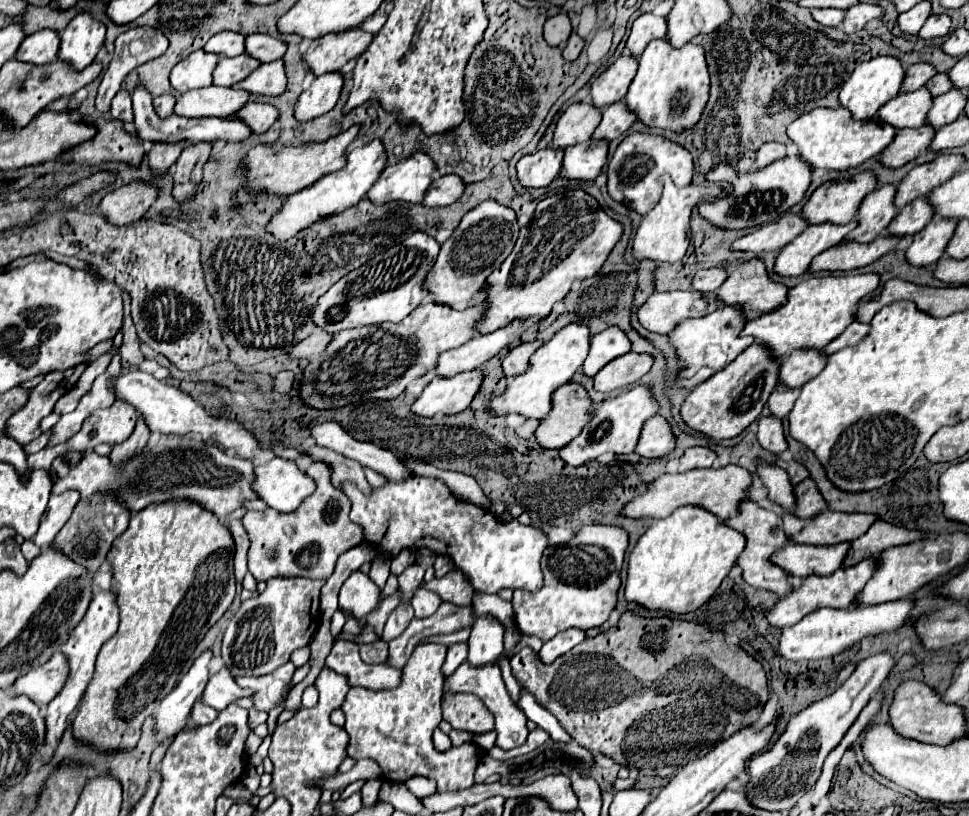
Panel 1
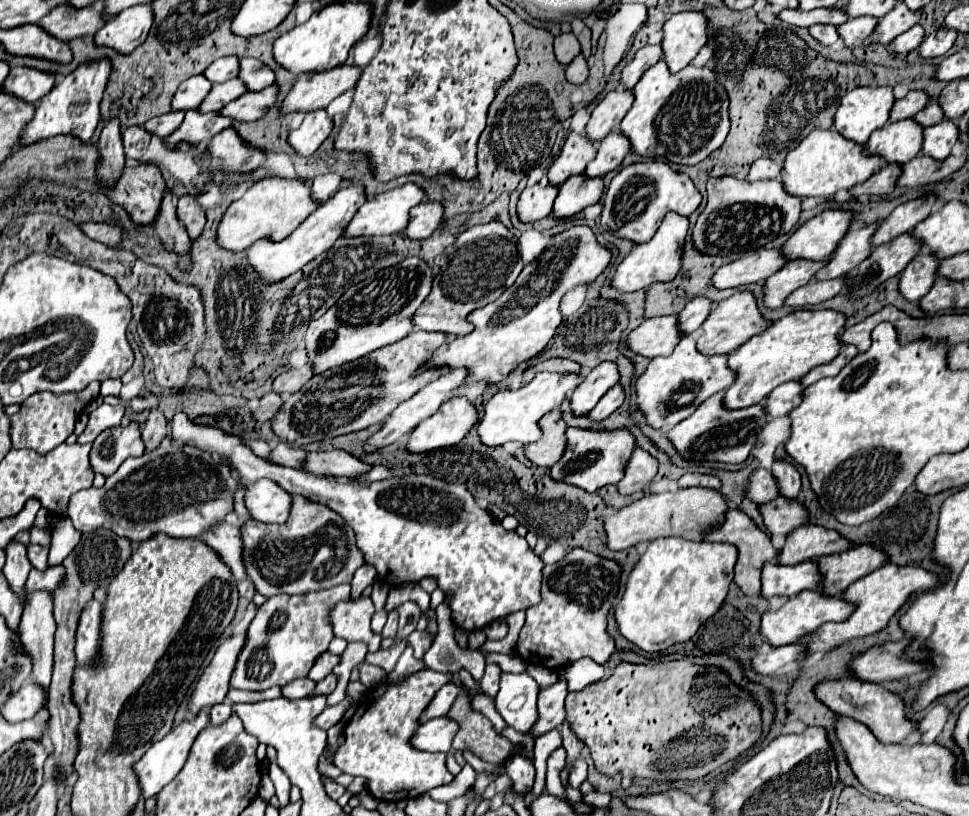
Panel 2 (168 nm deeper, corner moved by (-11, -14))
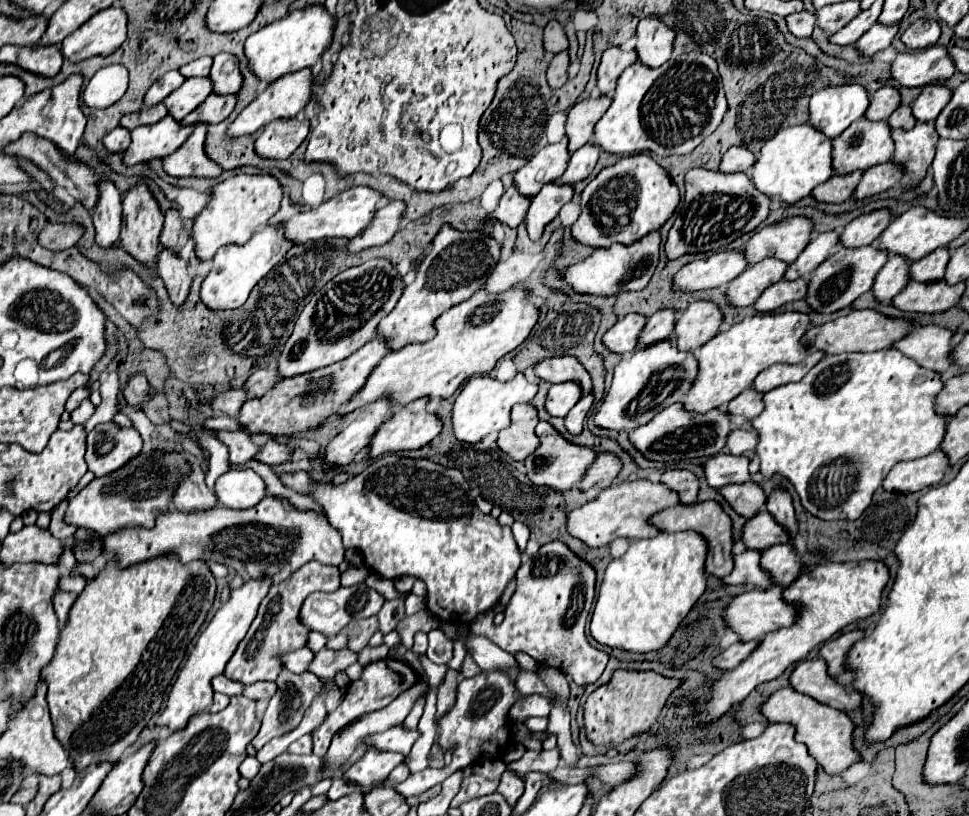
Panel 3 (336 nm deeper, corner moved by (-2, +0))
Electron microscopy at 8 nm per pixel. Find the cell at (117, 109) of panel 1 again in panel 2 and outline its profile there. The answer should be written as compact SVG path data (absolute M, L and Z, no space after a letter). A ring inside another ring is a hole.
M130 126L124 134L122 134L122 144L124 144L124 152L126 152L126 158L134 158L134 160L140 160L144 150L148 148L150 144L150 134L142 128L142 126Z

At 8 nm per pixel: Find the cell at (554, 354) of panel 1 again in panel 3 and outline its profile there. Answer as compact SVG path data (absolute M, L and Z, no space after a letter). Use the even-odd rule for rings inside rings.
M517 374L513 380L509 382L499 382L491 376L475 376L471 378L461 394L455 400L453 406L453 430L455 436L459 440L467 440L467 442L479 442L481 438L485 438L491 432L501 432L503 428L511 426L511 408L515 404L527 404L535 398L539 390L539 384L529 382L525 378L525 374Z

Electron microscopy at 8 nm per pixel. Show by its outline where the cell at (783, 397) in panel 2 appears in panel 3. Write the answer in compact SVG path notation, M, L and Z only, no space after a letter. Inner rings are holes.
M747 388L745 392L741 392L735 400L731 400L727 404L727 410L733 416L745 416L745 420L753 420L755 416L759 416L763 412L763 392L757 392L755 388Z

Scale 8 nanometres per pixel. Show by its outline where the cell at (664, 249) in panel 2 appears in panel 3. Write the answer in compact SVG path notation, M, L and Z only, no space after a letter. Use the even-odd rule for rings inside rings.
M653 230L641 240L627 244L627 246L613 244L609 248L597 248L587 260L575 266L569 266L565 270L565 278L573 286L573 290L581 294L611 296L611 294L619 294L625 290L643 290L657 268L659 248L661 248L661 230Z

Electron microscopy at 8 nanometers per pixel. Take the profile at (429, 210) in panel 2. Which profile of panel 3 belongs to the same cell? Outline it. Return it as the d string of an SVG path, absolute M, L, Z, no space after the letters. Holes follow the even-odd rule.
M391 200L387 206L381 206L375 214L375 220L349 242L351 252L359 252L363 248L389 242L403 222L405 208L407 204L403 200Z

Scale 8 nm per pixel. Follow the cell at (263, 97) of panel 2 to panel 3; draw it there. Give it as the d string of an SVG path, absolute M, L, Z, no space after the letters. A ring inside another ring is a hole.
M209 94L205 104L199 104L191 114L183 118L183 122L193 124L193 122L209 122L217 124L225 120L237 104L237 94Z

